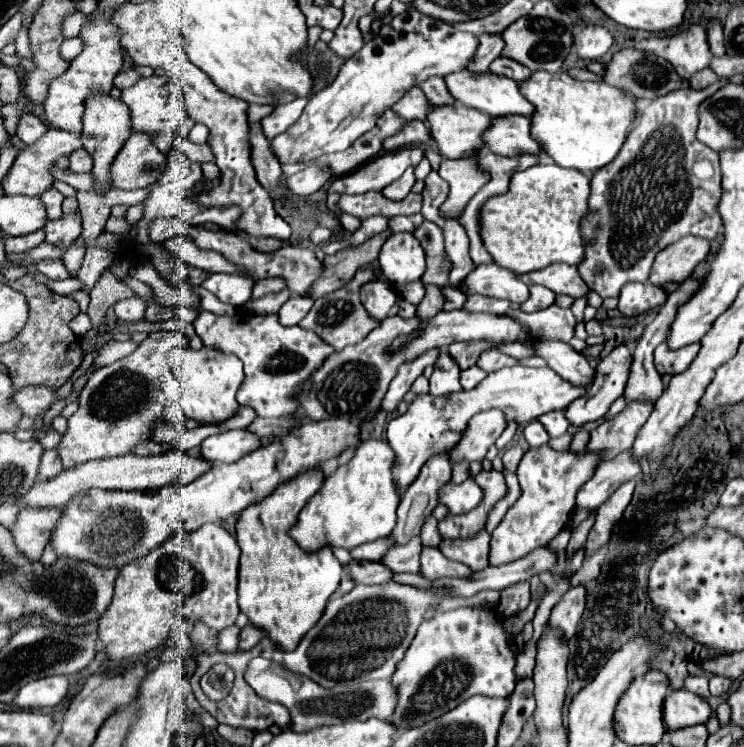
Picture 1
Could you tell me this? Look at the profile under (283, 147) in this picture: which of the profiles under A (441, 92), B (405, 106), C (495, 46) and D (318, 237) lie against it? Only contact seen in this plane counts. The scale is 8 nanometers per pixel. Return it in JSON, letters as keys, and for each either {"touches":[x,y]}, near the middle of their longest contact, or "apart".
{"A":{"touches":[431,77]},"B":{"touches":[404,94]},"C":{"touches":[473,53]},"D":"apart"}

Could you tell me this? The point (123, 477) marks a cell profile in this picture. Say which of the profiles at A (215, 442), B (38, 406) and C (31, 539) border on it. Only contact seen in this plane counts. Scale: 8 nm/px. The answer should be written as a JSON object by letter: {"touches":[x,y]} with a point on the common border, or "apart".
{"A":{"touches":[205,460]},"B":"apart","C":{"touches":[42,507]}}

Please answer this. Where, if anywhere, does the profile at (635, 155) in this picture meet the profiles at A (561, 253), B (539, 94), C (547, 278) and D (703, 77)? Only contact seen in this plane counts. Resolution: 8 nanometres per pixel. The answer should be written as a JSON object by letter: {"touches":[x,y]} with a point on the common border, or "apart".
{"A":{"touches":[583,219]},"B":{"touches":[619,149]},"C":{"touches":[582,278]},"D":{"touches":[704,87]}}

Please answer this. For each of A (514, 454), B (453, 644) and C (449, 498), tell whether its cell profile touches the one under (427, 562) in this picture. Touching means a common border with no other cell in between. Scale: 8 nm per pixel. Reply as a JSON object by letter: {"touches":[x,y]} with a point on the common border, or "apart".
{"A":"apart","B":"apart","C":"apart"}

